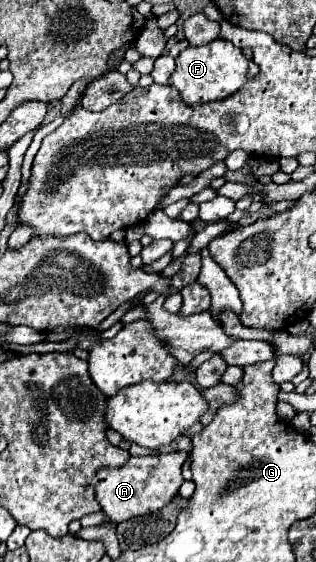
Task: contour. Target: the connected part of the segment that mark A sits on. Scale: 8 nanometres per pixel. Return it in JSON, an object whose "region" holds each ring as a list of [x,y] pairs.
{"region":[[[174,451],[166,455],[152,455],[152,457],[130,457],[128,463],[118,469],[100,469],[96,473],[98,479],[96,501],[114,523],[146,513],[156,513],[158,509],[162,509],[174,499],[180,485],[184,483],[182,465],[186,459],[188,459],[186,451]]]}

